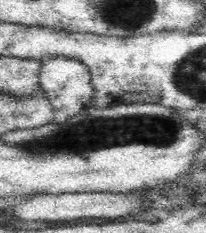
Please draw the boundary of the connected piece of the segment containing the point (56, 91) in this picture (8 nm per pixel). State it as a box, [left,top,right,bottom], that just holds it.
[38,56,94,118]

